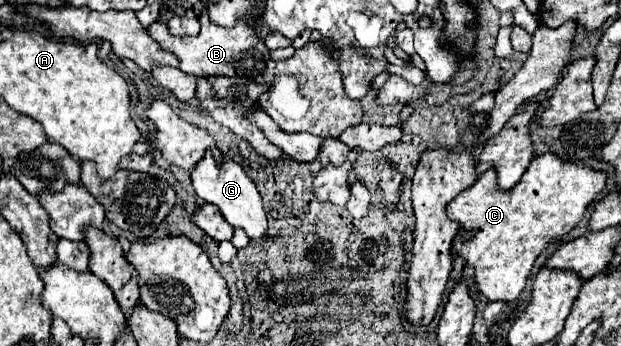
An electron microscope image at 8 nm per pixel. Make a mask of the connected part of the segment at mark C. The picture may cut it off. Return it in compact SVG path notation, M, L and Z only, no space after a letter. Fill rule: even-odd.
M553 154L533 158L519 184L511 190L499 190L495 170L487 170L471 188L447 204L447 216L461 226L451 244L451 254L473 268L477 290L489 302L515 302L527 284L537 256L577 226L603 186L605 172L565 162Z

